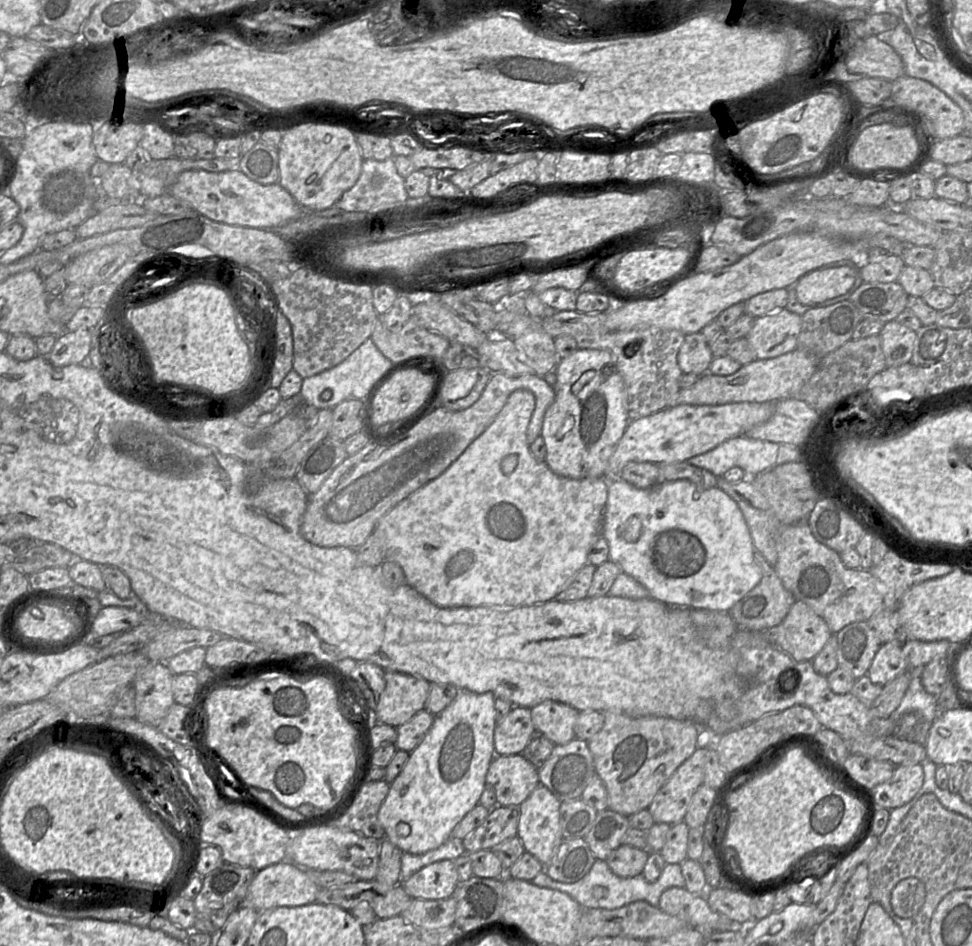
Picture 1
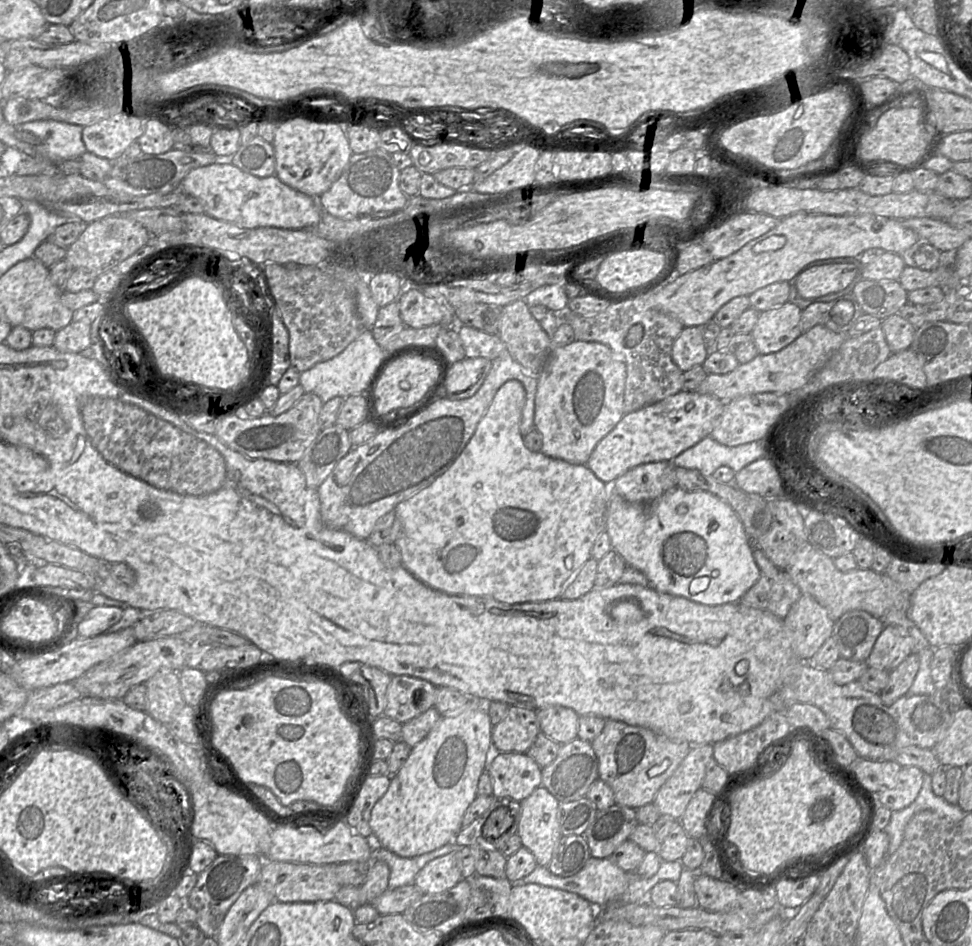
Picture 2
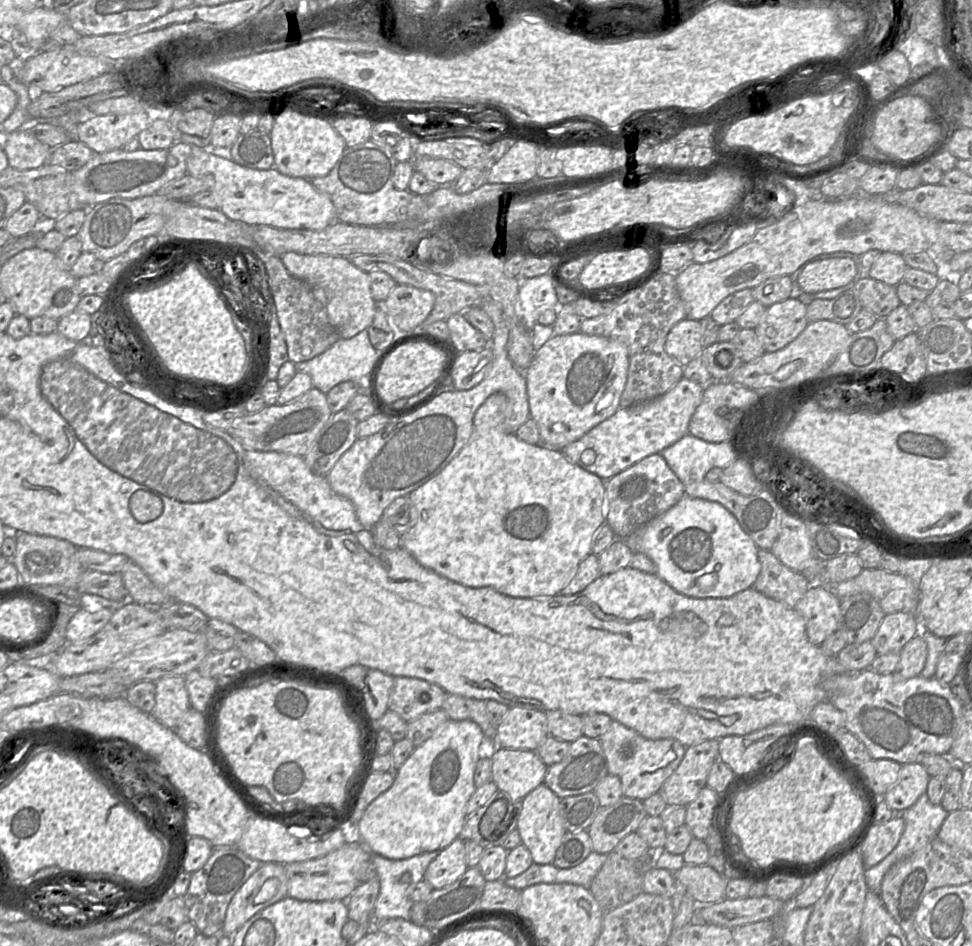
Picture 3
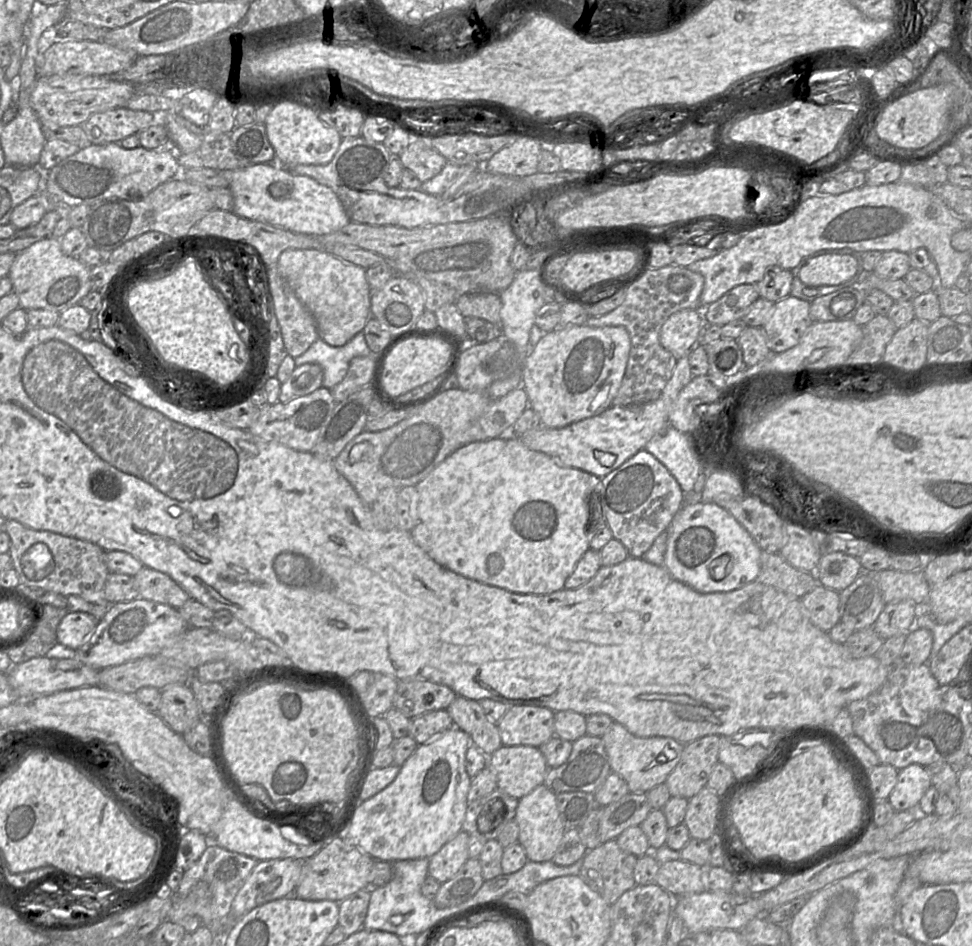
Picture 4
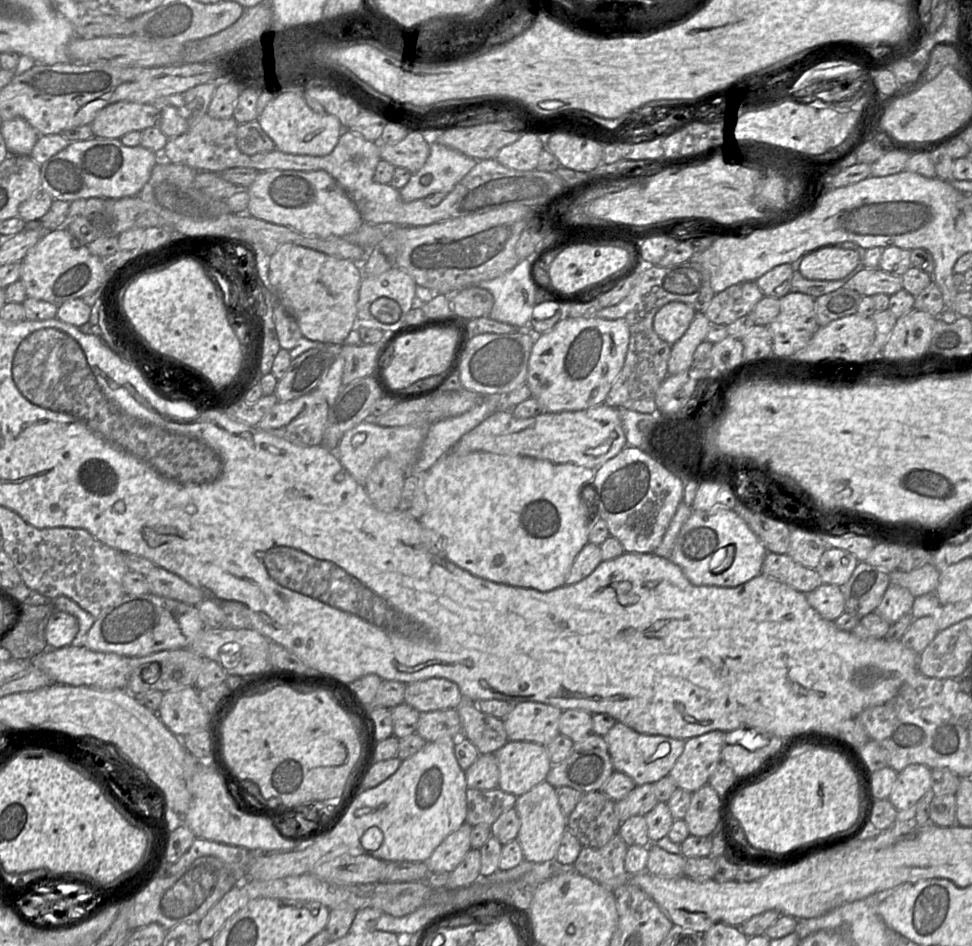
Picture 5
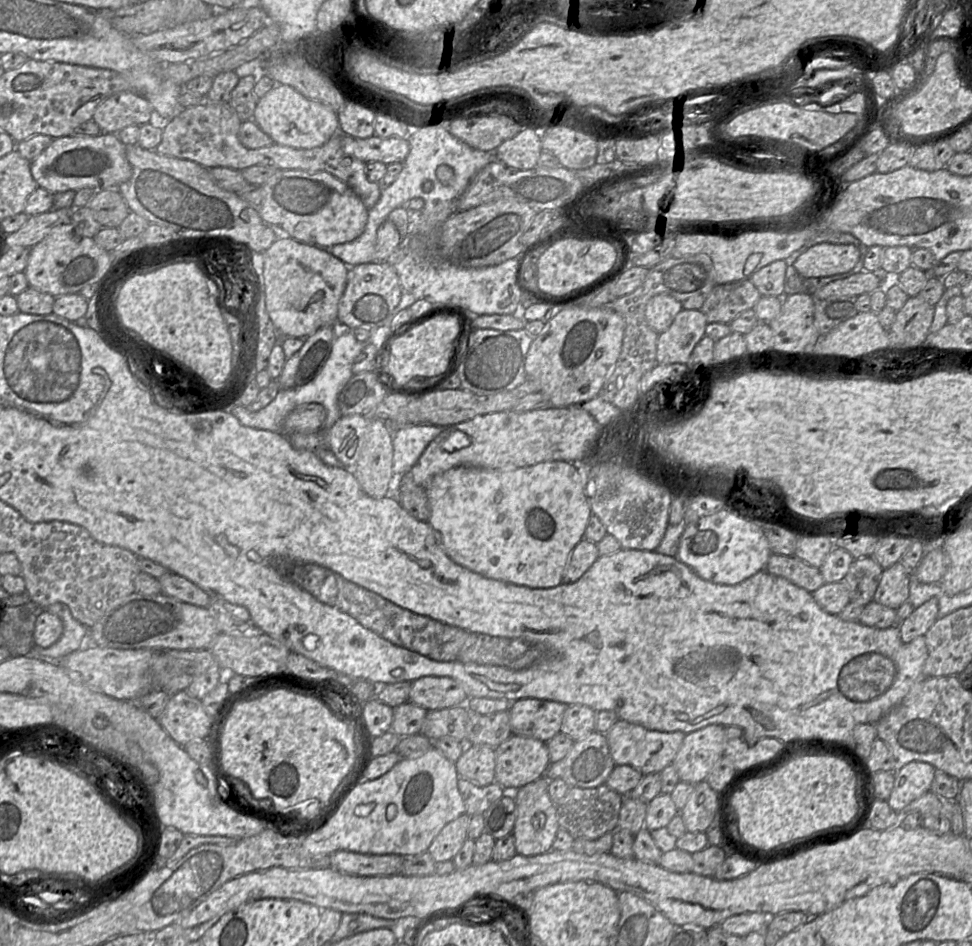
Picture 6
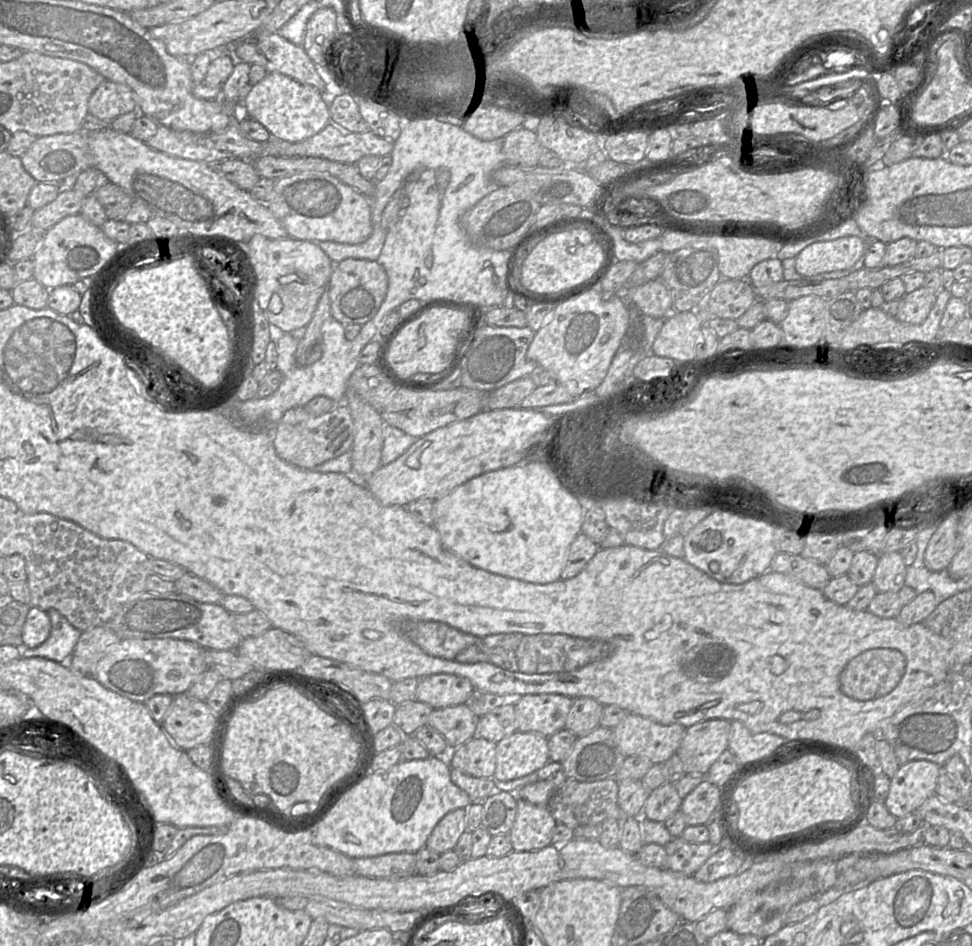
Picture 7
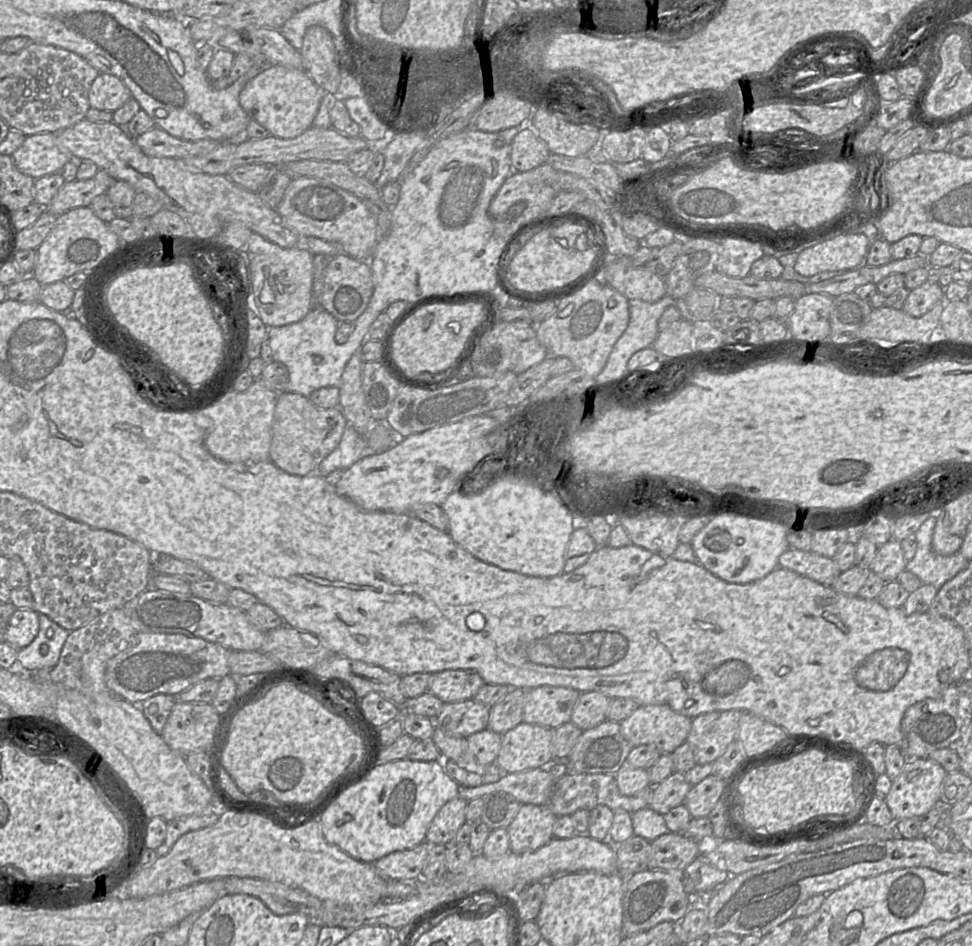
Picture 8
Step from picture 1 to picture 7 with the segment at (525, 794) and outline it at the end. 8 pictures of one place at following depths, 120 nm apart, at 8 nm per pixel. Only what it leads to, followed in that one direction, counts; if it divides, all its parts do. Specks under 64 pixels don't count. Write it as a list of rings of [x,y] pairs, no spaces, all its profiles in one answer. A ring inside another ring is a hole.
[[[516,731],[499,741],[493,780],[515,780],[543,768],[550,761],[548,738]]]

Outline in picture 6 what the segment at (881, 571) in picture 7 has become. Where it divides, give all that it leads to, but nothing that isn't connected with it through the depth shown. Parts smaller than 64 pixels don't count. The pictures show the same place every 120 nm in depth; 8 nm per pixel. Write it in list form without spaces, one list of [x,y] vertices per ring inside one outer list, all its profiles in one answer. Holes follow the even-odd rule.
[[[900,561],[883,569],[873,601],[897,609],[909,597],[910,571]]]

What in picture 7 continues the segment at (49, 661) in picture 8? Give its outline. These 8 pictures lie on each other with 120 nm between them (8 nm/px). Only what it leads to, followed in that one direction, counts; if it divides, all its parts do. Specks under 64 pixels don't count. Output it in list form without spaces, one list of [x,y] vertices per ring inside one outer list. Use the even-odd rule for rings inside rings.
[[[56,609],[48,610],[47,614],[51,621],[49,637],[35,648],[22,647],[21,657],[41,657],[57,663],[66,663],[82,632],[71,625]]]

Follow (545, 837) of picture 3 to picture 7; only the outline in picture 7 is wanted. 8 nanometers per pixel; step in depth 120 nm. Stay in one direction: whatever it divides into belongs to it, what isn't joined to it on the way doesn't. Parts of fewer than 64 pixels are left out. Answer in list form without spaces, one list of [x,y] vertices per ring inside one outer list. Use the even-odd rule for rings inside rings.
[[[518,798],[517,813],[509,832],[514,851],[538,851],[553,843],[557,821],[548,807]]]

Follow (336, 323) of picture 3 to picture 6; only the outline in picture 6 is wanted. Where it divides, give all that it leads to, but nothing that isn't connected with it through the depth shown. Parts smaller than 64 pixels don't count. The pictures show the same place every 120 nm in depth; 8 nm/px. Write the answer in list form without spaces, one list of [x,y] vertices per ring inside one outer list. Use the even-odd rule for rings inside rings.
[[[280,235],[263,255],[266,309],[280,338],[308,338],[321,327],[337,323],[338,303],[345,290],[349,271],[344,262],[329,249],[298,241],[290,235]]]

